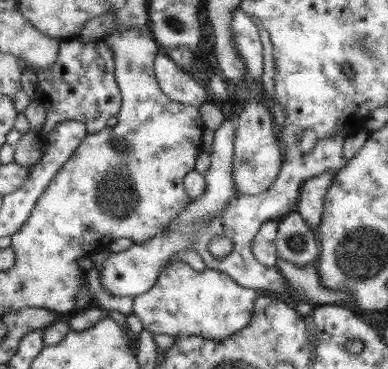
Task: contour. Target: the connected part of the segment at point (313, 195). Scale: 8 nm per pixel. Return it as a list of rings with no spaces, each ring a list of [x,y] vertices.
[[[325,171],[317,177],[305,180],[301,186],[296,210],[314,230],[320,225],[323,216],[323,204],[334,175],[335,173]]]

